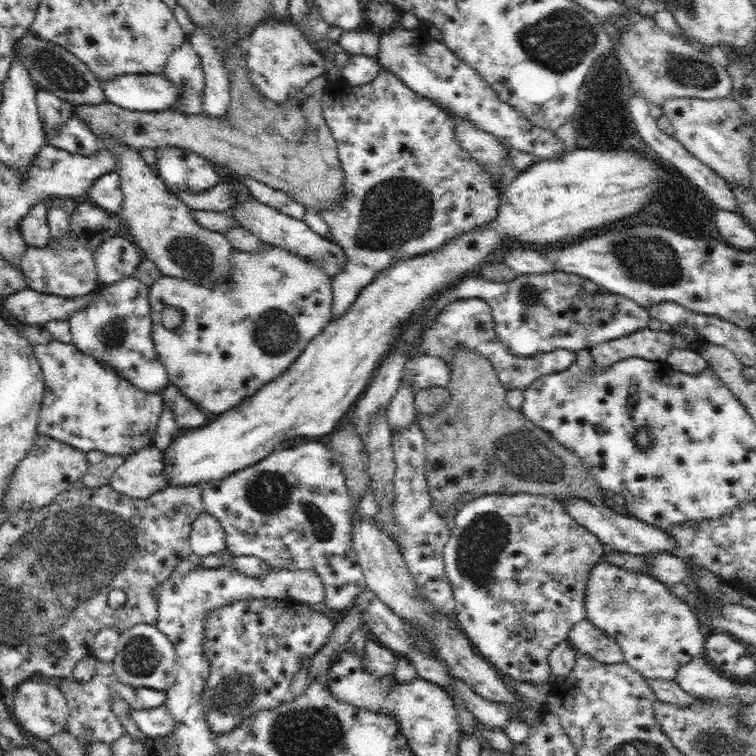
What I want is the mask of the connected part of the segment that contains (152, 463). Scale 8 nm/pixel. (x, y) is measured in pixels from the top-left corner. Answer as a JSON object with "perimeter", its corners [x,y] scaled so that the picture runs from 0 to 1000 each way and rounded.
{"perimeter":[[[198,587],[164,606],[163,612],[146,631],[144,642],[152,649],[160,651],[161,653],[192,660],[196,655],[225,640],[217,627],[217,615],[216,598],[206,589]]]}

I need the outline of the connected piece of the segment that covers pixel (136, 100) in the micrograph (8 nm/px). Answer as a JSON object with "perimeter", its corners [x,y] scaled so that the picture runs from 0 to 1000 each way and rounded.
{"perimeter":[[[214,97],[167,98],[132,106],[132,111],[143,134],[187,149],[222,146],[238,130],[235,115]]]}

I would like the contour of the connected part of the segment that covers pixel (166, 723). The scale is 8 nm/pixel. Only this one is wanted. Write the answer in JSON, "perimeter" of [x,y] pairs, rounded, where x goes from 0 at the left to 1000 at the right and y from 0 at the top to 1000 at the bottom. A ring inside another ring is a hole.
{"perimeter":[[[218,931],[202,938],[173,938],[171,948],[188,966],[190,974],[198,978],[214,976],[222,974],[222,971],[230,971],[233,956]]]}

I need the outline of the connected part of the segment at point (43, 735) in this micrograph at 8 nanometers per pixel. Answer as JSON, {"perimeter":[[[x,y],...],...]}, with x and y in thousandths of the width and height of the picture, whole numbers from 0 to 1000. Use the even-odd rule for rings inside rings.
{"perimeter":[[[45,892],[17,911],[19,947],[28,963],[41,975],[62,980],[66,974],[83,968],[89,963],[93,937],[77,903],[56,892]]]}

